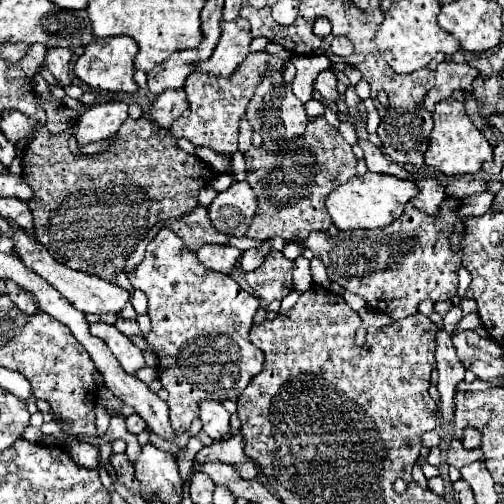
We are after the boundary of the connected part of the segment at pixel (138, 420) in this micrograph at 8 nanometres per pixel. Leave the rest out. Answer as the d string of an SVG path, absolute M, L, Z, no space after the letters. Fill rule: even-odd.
M134 413L134 415L126 417L126 427L128 427L130 433L140 433L140 431L146 429L146 421L144 421L140 415Z

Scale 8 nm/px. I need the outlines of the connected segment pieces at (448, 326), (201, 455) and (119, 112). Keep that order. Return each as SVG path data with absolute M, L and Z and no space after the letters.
M452 307L452 309L448 311L448 315L444 317L444 331L454 333L456 325L460 323L460 319L462 319L462 309L460 309L460 307Z
M234 433L230 439L218 439L210 447L202 447L196 455L198 461L222 461L230 465L240 465L240 463L252 463L256 459L248 457L244 453L244 437L242 433Z
M126 103L94 105L78 117L76 141L80 145L88 145L98 139L112 137L126 119L128 119L128 105Z

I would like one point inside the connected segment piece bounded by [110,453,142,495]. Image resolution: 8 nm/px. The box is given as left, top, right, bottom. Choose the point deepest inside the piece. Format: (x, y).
(124, 471)

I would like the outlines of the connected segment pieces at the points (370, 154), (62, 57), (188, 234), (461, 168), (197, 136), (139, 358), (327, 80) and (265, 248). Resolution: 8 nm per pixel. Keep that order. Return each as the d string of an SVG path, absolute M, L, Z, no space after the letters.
M358 141L358 145L364 151L364 159L368 163L368 171L372 173L388 173L388 175L396 175L400 179L408 179L408 181L416 181L416 177L412 173L408 173L402 165L396 165L394 161L390 161L380 147L368 143L368 141Z
M46 49L46 59L42 67L48 69L62 87L68 87L72 83L70 61L72 61L72 49Z
M196 205L196 209L180 219L172 219L166 223L166 227L170 227L174 233L178 233L184 239L184 245L190 251L198 251L202 245L206 243L228 243L224 233L218 233L212 227L212 221L208 217L208 211L202 205Z
M454 91L454 95L446 101L440 101L432 113L434 129L430 133L430 145L424 155L426 165L436 167L446 175L464 175L480 171L484 161L492 161L492 147L480 129L468 119L464 111L464 91Z
M266 51L248 53L248 57L240 63L240 67L228 75L228 77L214 77L208 73L194 71L188 75L184 83L184 91L188 97L188 113L184 113L176 123L172 123L170 133L180 139L190 139L196 147L210 147L220 153L234 153L238 149L238 121L246 115L246 105L260 81L260 77L266 73L266 65L274 65L274 69L280 69L284 65L284 59L276 55L268 55Z
M92 323L90 325L90 333L96 335L96 337L100 337L110 347L112 355L120 361L120 365L122 365L124 371L136 375L140 369L146 367L142 351L136 345L132 345L132 341L126 335L122 335L114 325Z
M322 71L322 73L318 73L318 77L316 77L316 81L314 81L314 89L316 89L324 99L328 99L328 101L338 103L338 99L340 99L340 93L332 87L332 71Z
M266 241L262 247L258 247L258 249L248 249L248 251L244 251L242 253L242 257L238 259L238 263L240 263L240 267L244 269L244 271L254 271L254 269L258 269L262 263L264 263L264 259L266 259L266 255L270 253L270 241Z

